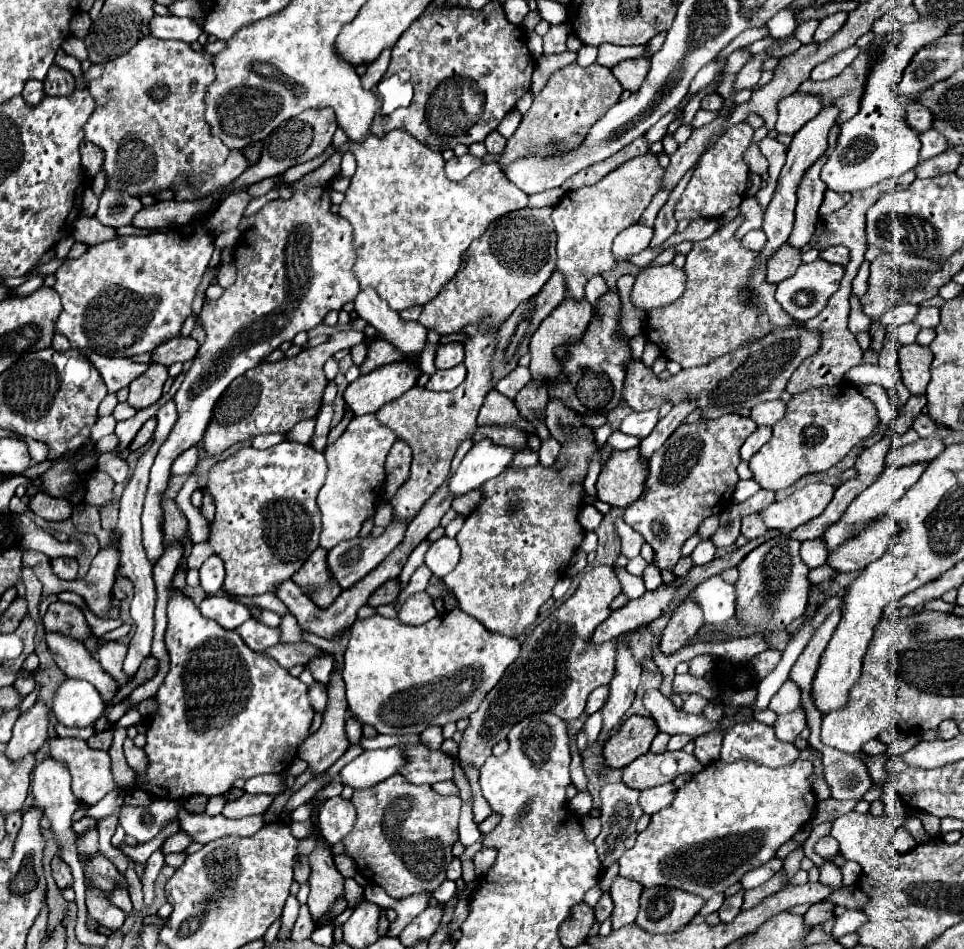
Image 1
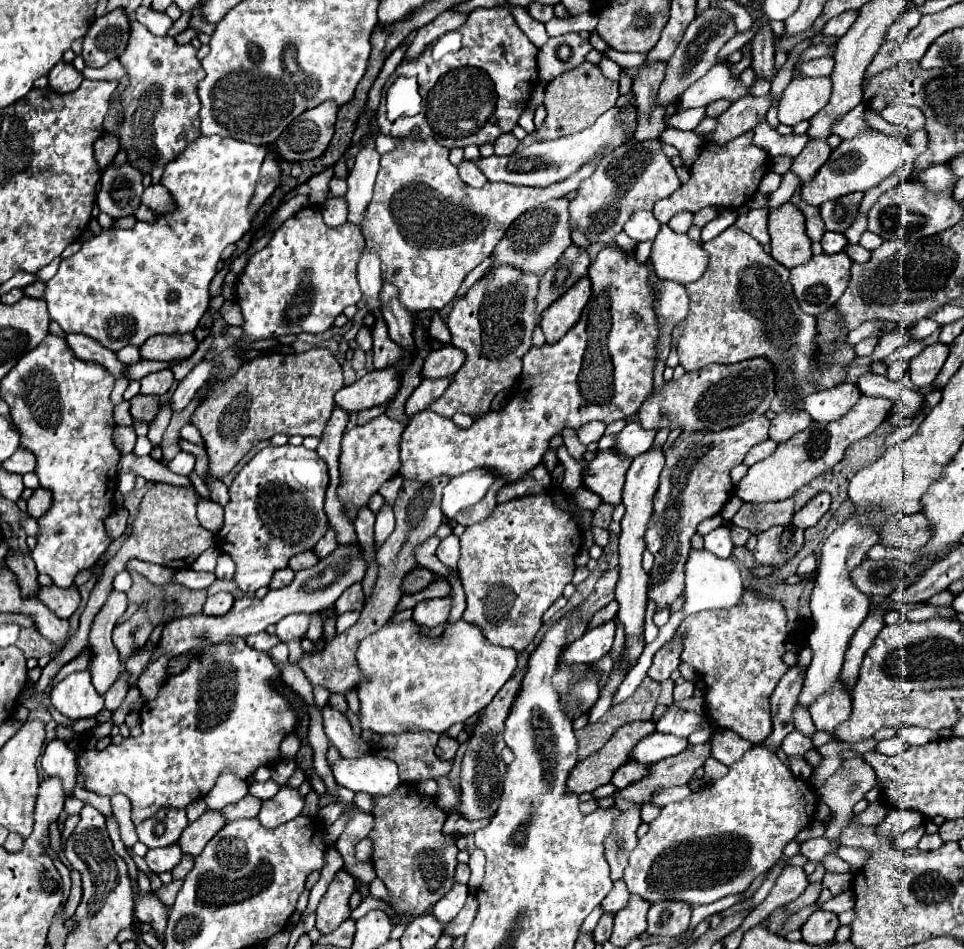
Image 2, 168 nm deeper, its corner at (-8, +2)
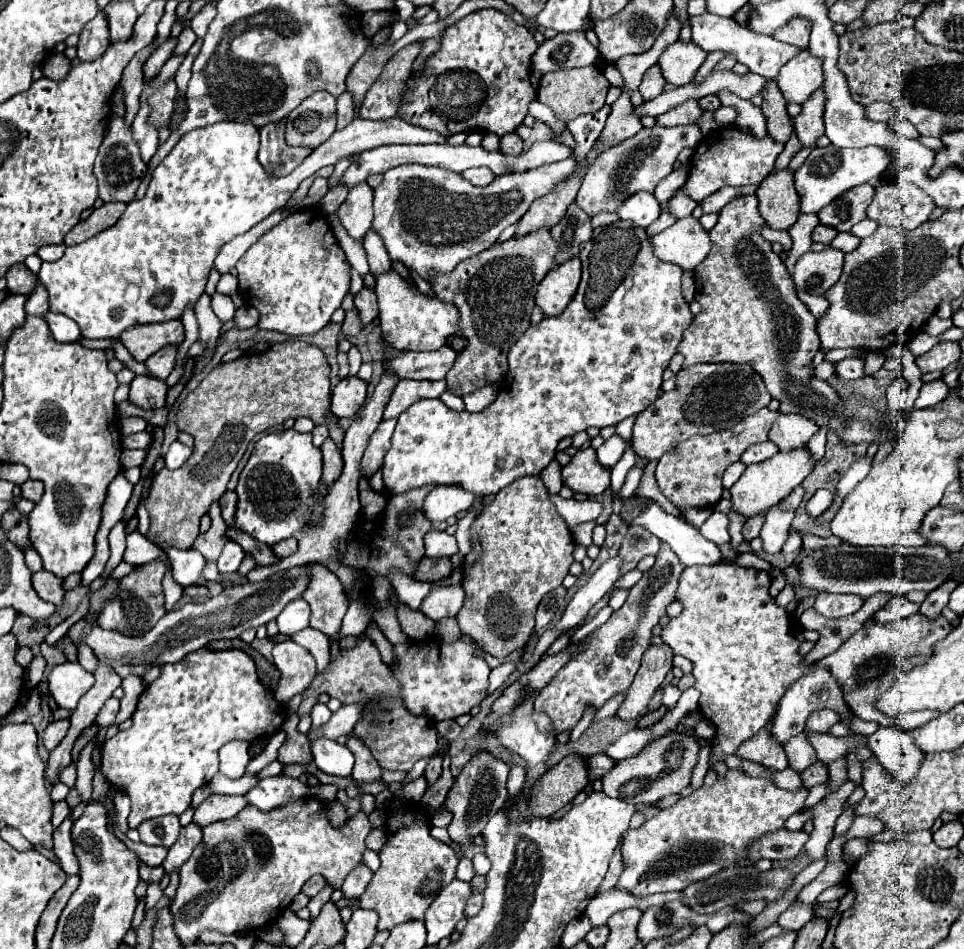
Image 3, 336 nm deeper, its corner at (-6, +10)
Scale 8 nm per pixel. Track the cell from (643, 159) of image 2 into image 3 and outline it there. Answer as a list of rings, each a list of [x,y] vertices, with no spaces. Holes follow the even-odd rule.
[[[697,125],[685,127],[653,127],[641,129],[635,137],[621,141],[605,149],[595,163],[591,163],[583,185],[577,193],[577,205],[589,215],[595,217],[601,211],[617,213],[619,205],[631,197],[631,193],[647,191],[653,193],[657,183],[673,171],[673,163],[683,147],[697,147],[701,141],[701,129]]]

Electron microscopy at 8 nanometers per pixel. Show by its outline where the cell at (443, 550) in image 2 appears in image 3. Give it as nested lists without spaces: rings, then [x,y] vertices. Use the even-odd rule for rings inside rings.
[[[429,531],[425,535],[425,555],[427,557],[451,557],[457,551],[459,549],[457,549],[457,541],[453,535],[445,531]]]

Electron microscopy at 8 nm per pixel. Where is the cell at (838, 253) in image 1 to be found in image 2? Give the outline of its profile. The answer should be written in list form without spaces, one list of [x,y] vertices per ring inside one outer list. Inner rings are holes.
[[[827,231],[827,233],[823,235],[823,239],[821,239],[821,245],[823,245],[823,251],[831,255],[831,253],[843,251],[845,245],[847,245],[847,239],[845,239],[845,235],[841,235],[841,233]]]

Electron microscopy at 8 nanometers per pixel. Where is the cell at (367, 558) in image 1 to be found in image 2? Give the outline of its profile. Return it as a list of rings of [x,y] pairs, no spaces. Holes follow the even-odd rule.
[[[343,545],[337,549],[337,553],[333,553],[333,557],[325,557],[325,561],[319,561],[315,567],[311,569],[303,569],[295,573],[295,579],[281,589],[269,589],[269,593],[263,599],[257,597],[241,597],[235,599],[233,607],[229,613],[221,615],[221,617],[207,617],[203,613],[197,615],[183,615],[183,617],[175,617],[169,623],[163,625],[161,637],[155,645],[155,649],[161,655],[167,657],[179,657],[185,653],[195,653],[201,651],[207,643],[209,645],[219,645],[227,639],[233,637],[247,637],[247,635],[255,635],[265,631],[269,625],[279,623],[285,615],[291,613],[317,613],[321,609],[325,609],[325,605],[333,605],[337,601],[337,597],[353,583],[359,583],[365,577],[367,571],[367,563],[361,555],[359,545],[353,545],[353,549],[345,549]]]

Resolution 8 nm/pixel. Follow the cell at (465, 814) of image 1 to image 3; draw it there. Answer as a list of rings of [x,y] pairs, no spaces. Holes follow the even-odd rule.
[[[477,853],[473,857],[473,867],[475,867],[475,873],[477,875],[485,875],[491,869],[491,863],[489,863],[489,859],[487,859],[485,853]]]

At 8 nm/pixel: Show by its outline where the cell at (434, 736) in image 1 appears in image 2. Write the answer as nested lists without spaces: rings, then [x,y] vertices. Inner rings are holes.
[[[441,735],[439,743],[437,743],[437,749],[435,749],[435,755],[441,759],[441,761],[451,761],[455,757],[459,749],[459,743],[447,735]]]

